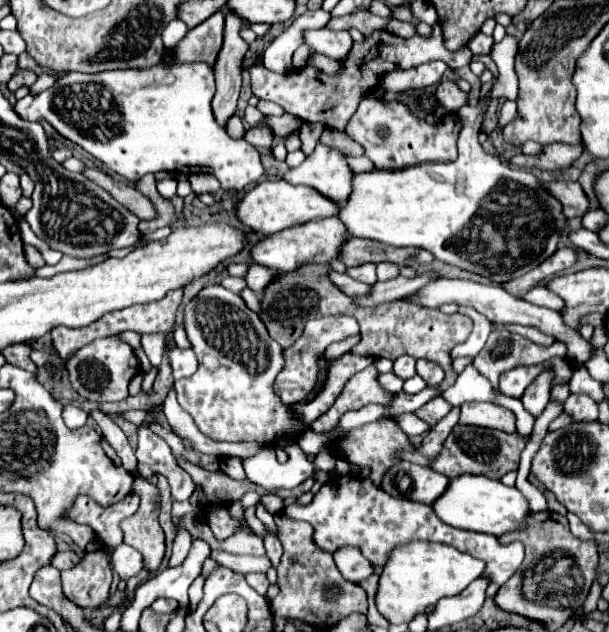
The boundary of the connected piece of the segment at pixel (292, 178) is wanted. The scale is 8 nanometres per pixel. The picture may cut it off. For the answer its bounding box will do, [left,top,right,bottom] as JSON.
[282,144,352,204]

